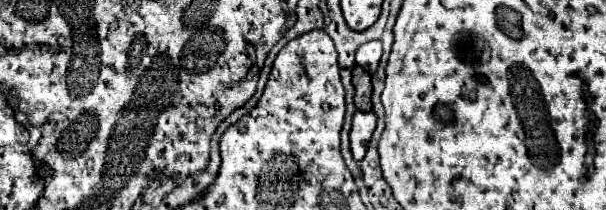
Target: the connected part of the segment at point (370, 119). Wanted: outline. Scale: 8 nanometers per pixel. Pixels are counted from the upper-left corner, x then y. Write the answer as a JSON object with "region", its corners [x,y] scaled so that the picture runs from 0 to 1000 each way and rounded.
{"region":[[[587,529],[581,557],[581,614],[578,614],[578,710],[587,767],[597,767],[607,710],[607,671],[614,652],[614,624],[620,605],[620,548],[614,529]]]}

